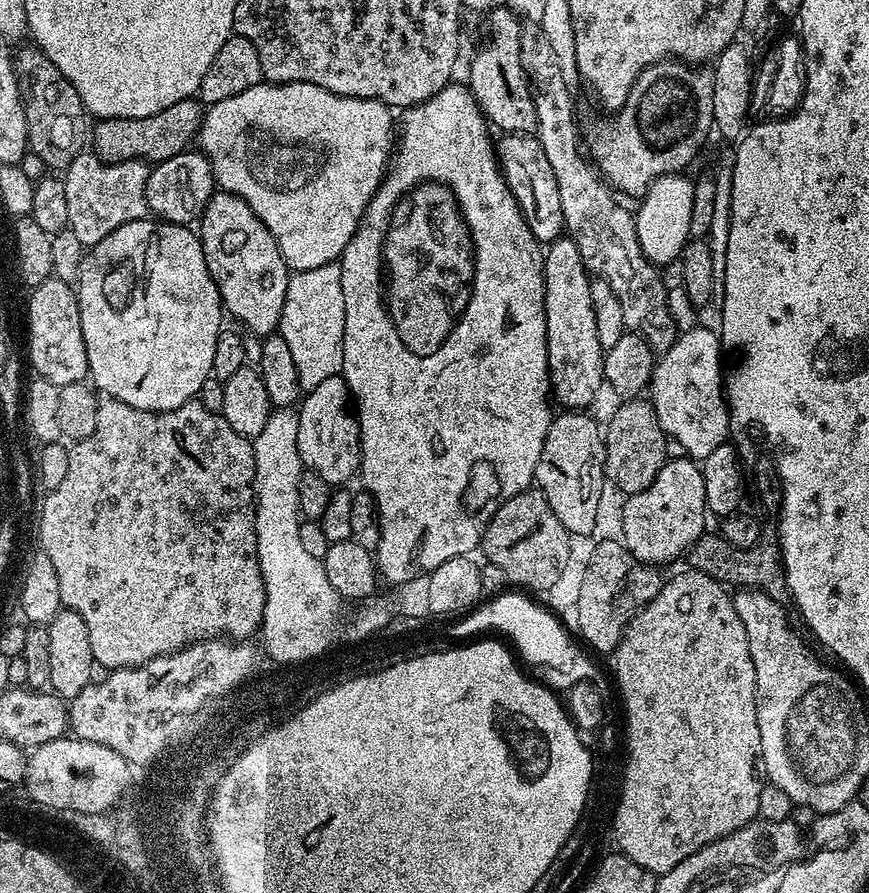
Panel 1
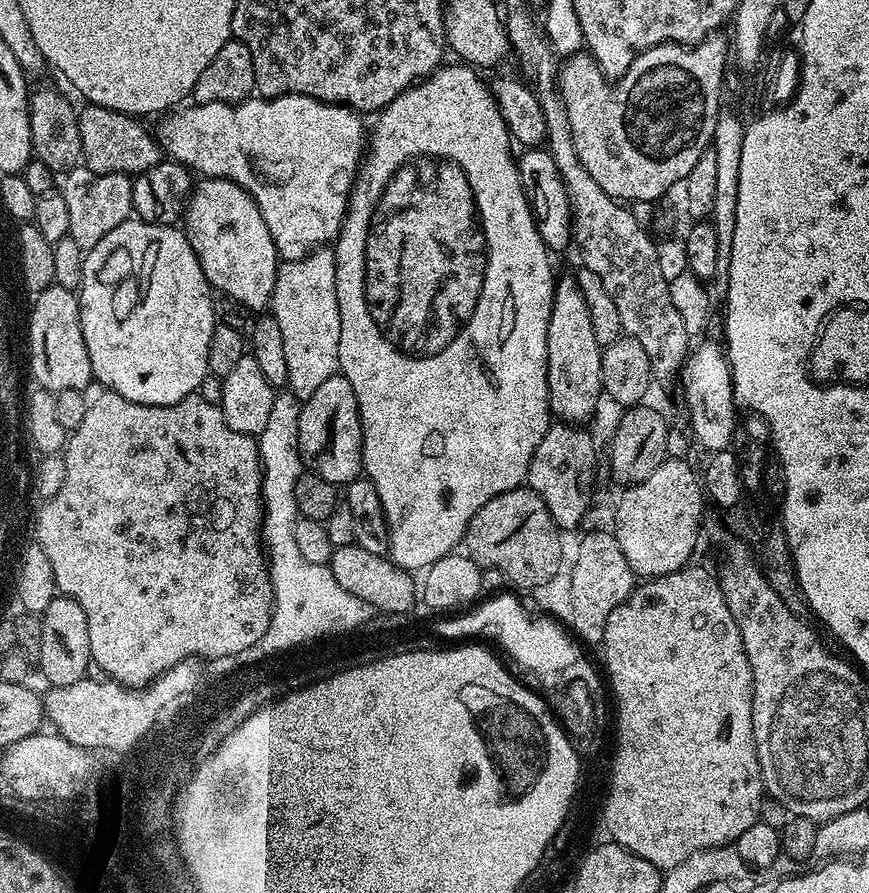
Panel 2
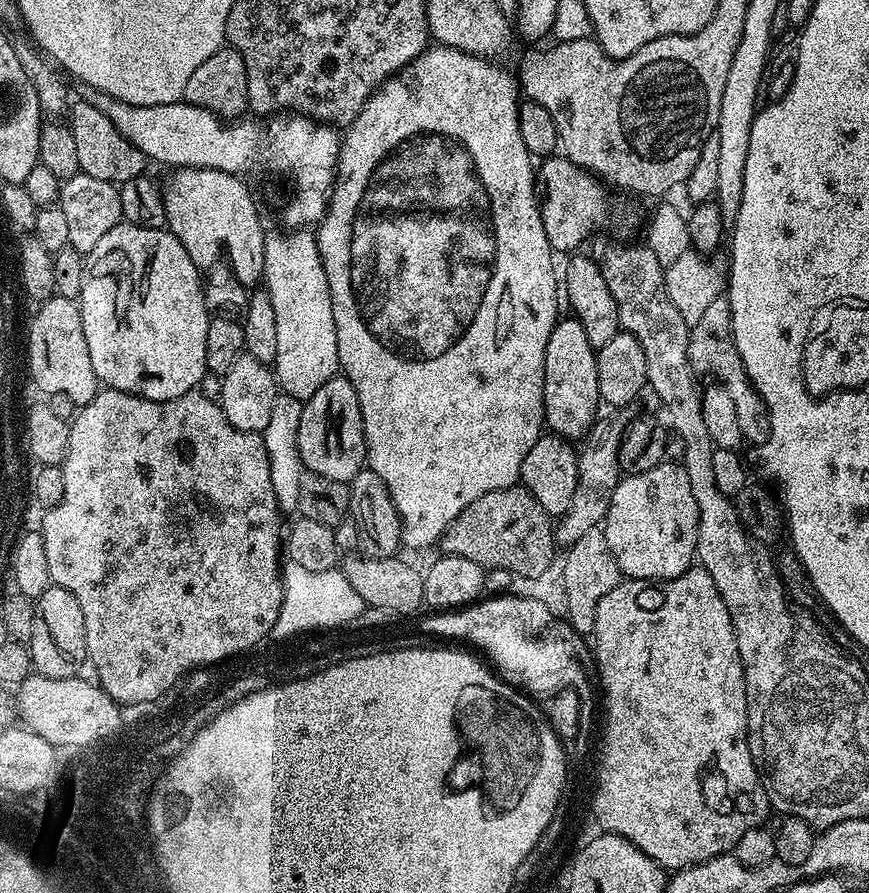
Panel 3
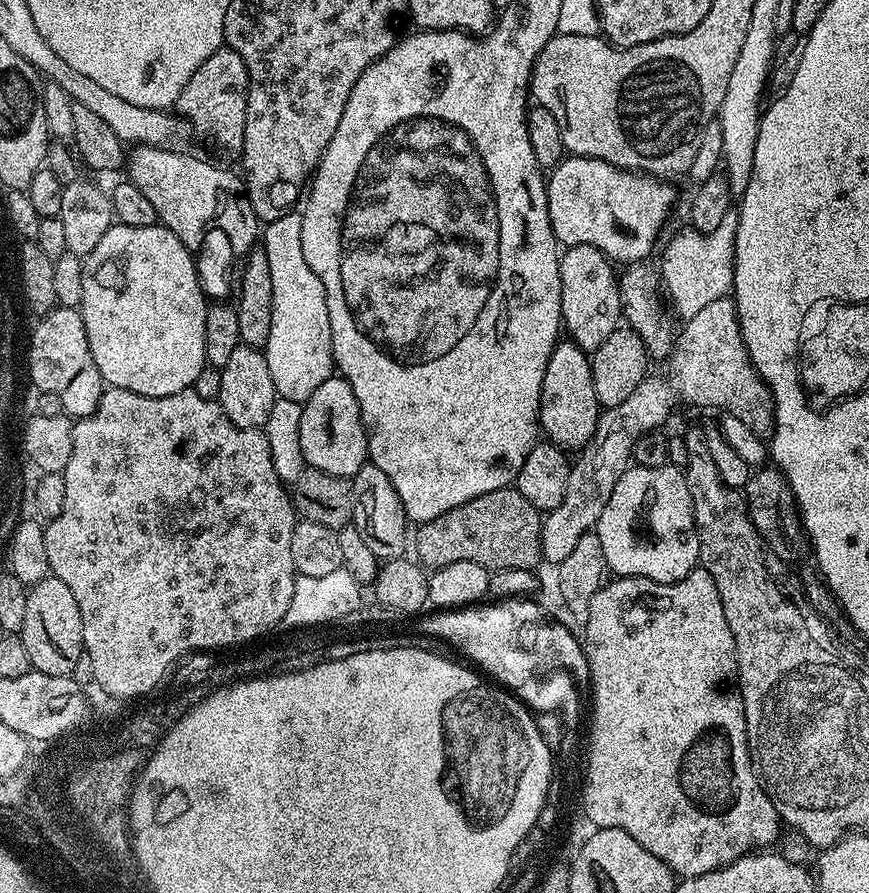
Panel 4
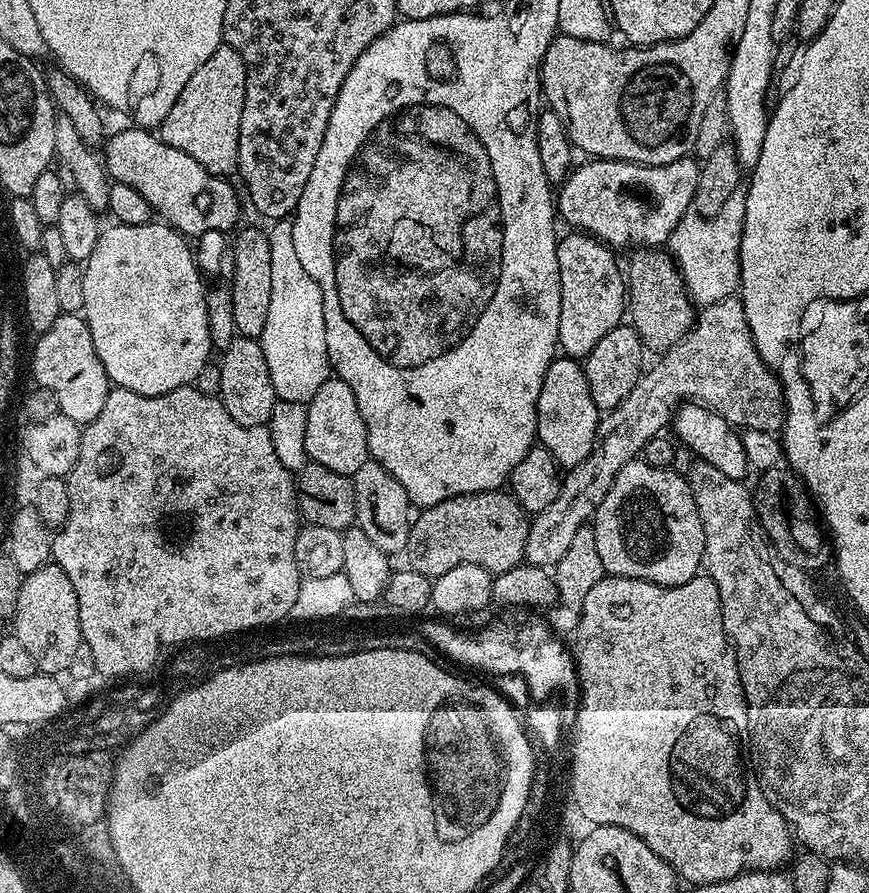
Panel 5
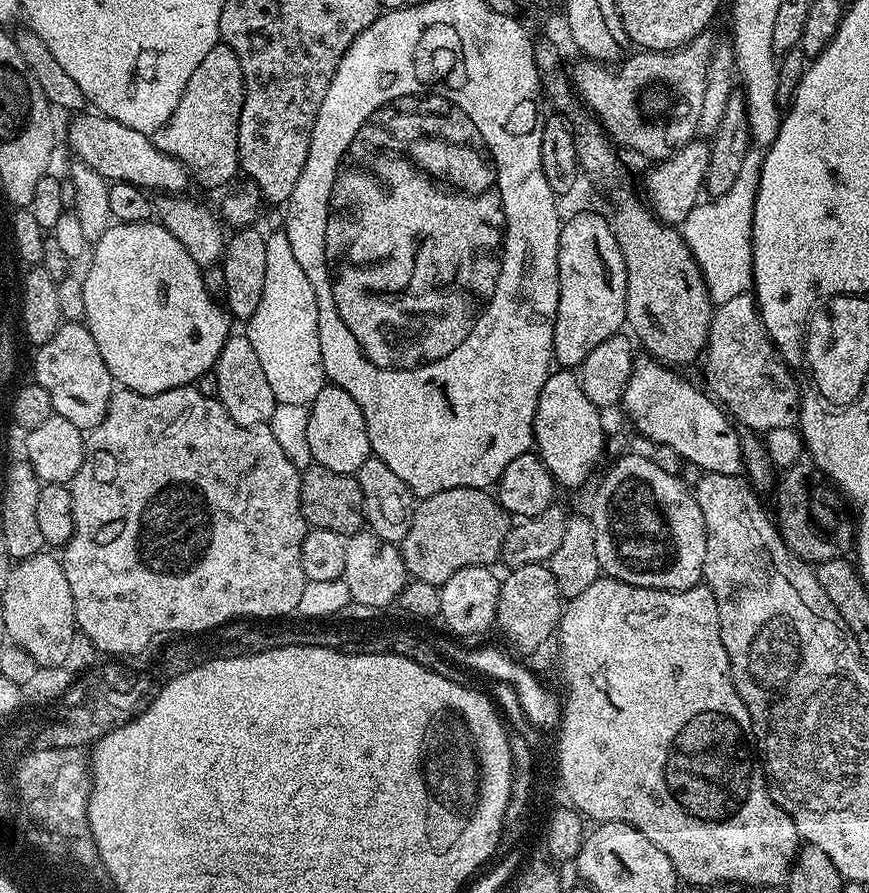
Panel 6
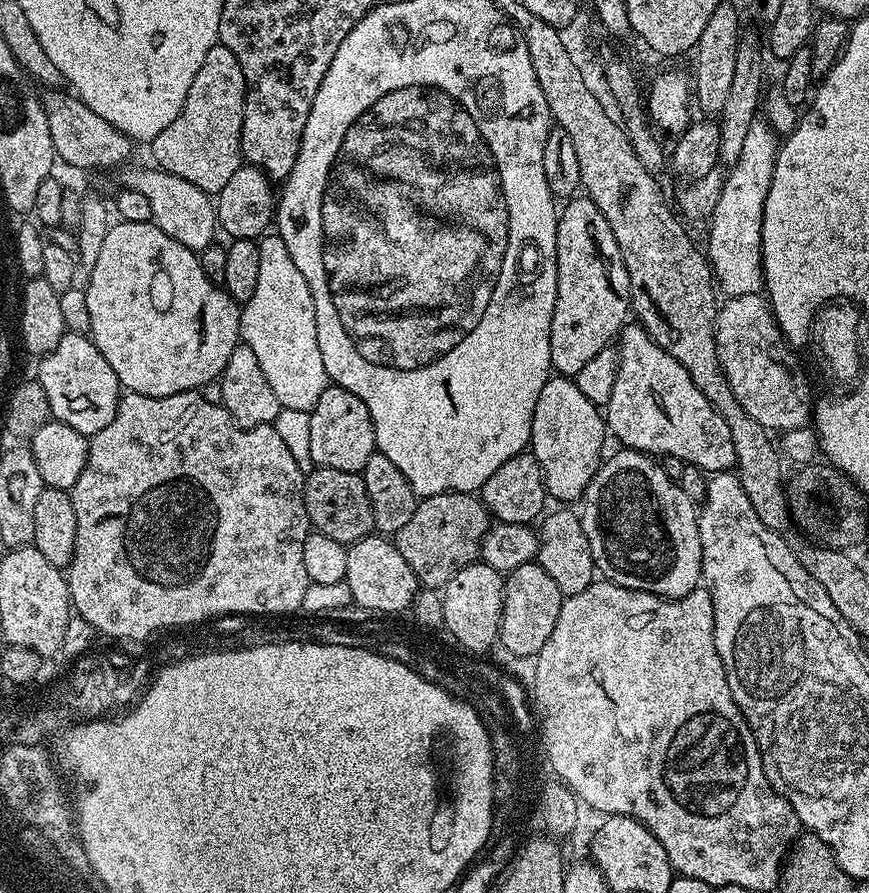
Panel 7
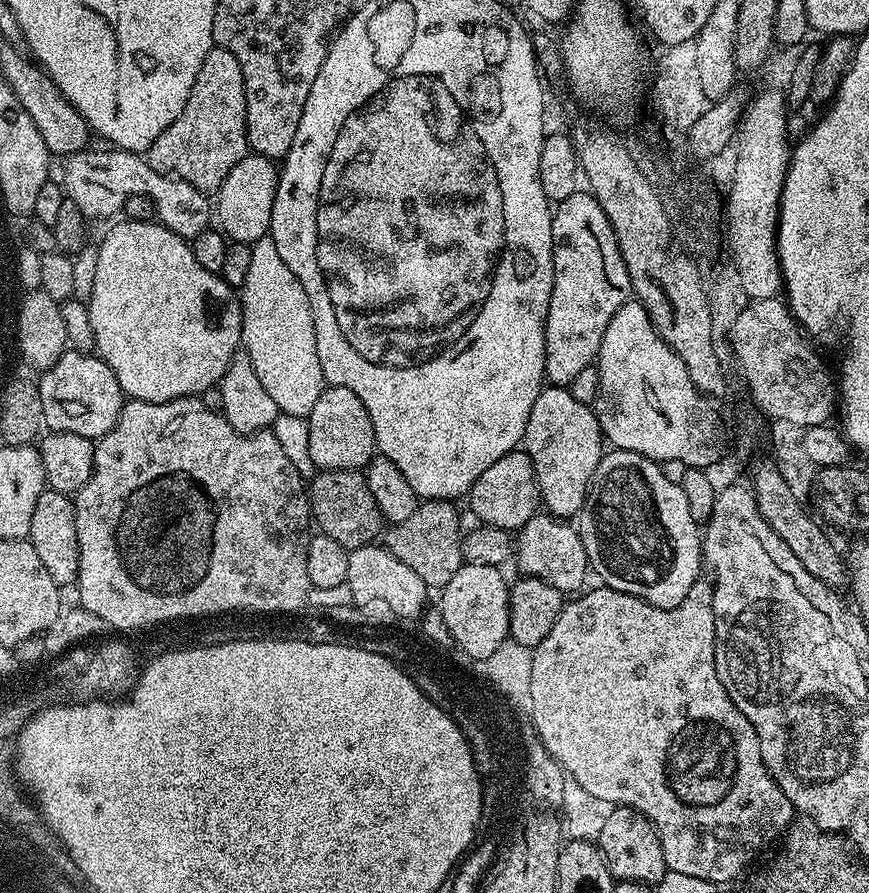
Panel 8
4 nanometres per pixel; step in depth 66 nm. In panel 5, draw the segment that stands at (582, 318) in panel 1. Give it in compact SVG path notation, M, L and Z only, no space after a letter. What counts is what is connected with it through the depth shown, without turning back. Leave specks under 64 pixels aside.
M561 355L552 361L546 378L542 378L542 390L538 390L536 407L536 439L561 469L578 466L596 444L596 432L600 429L602 411L594 404L583 363L579 359Z

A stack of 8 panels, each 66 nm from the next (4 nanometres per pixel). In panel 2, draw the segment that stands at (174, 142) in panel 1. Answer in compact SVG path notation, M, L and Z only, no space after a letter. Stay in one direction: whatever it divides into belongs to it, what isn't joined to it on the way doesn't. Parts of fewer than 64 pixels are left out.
M87 105L79 111L79 132L82 150L82 164L85 168L97 175L122 174L129 178L135 178L142 172L148 172L162 160L160 141L156 139L153 129L147 128L143 119L128 116L118 110L109 110L96 105Z

